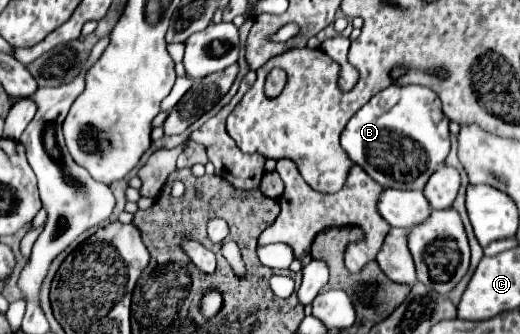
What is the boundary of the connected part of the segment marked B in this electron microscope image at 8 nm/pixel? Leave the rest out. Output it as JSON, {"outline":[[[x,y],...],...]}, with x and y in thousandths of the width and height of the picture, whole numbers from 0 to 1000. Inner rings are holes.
{"outline":[[[752,251],[744,269],[717,287],[663,377],[656,401],[656,437],[671,479],[694,497],[721,545],[737,563],[767,569],[813,569],[821,533],[856,485],[863,461],[863,359],[848,329],[848,299],[833,269],[817,257],[763,257]]]}

